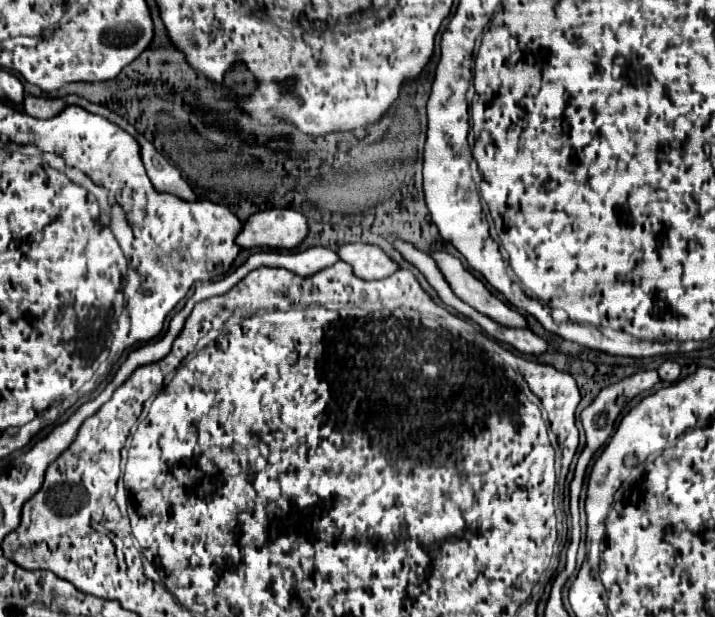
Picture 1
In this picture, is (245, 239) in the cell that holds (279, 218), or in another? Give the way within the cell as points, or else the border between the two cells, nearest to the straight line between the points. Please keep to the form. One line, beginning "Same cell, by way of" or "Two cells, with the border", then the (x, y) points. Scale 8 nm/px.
Same cell, by way of (271, 232)

